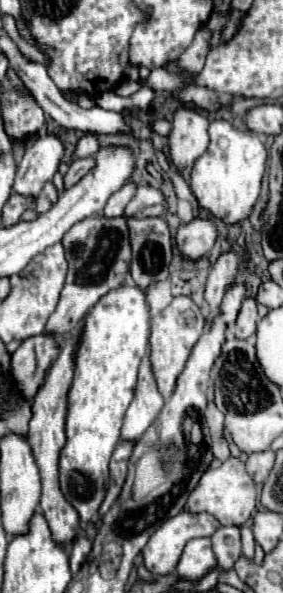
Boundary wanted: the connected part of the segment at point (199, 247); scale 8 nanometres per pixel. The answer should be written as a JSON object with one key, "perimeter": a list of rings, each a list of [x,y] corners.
{"perimeter":[[[196,218],[188,224],[182,224],[176,234],[176,246],[186,260],[200,260],[216,240],[216,228],[210,220]]]}

